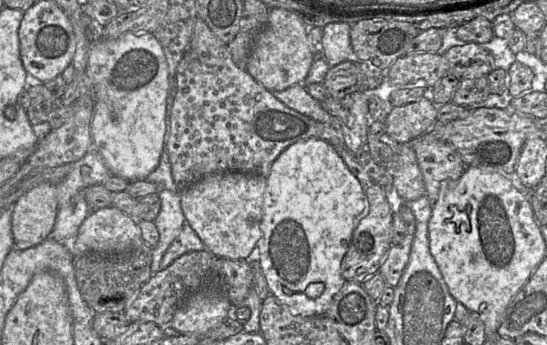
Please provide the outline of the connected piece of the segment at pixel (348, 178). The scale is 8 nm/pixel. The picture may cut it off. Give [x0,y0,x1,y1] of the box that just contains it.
[257,138,369,316]

